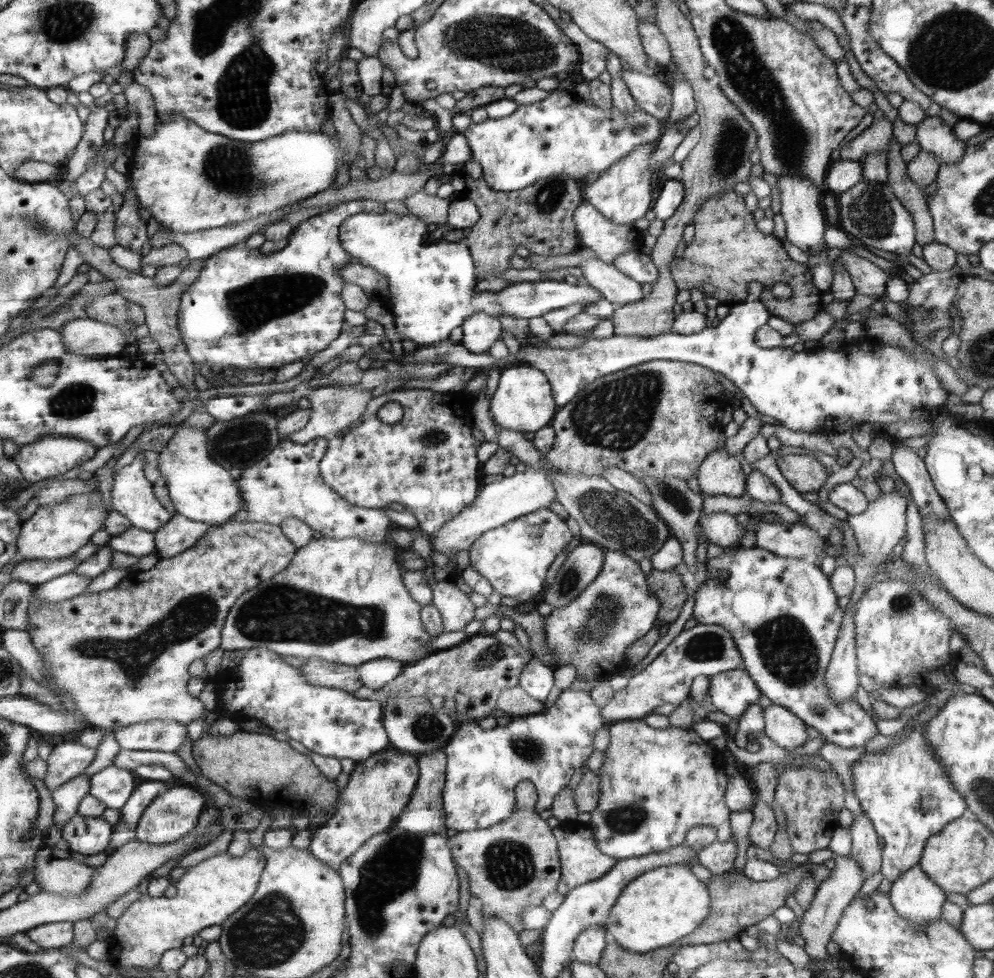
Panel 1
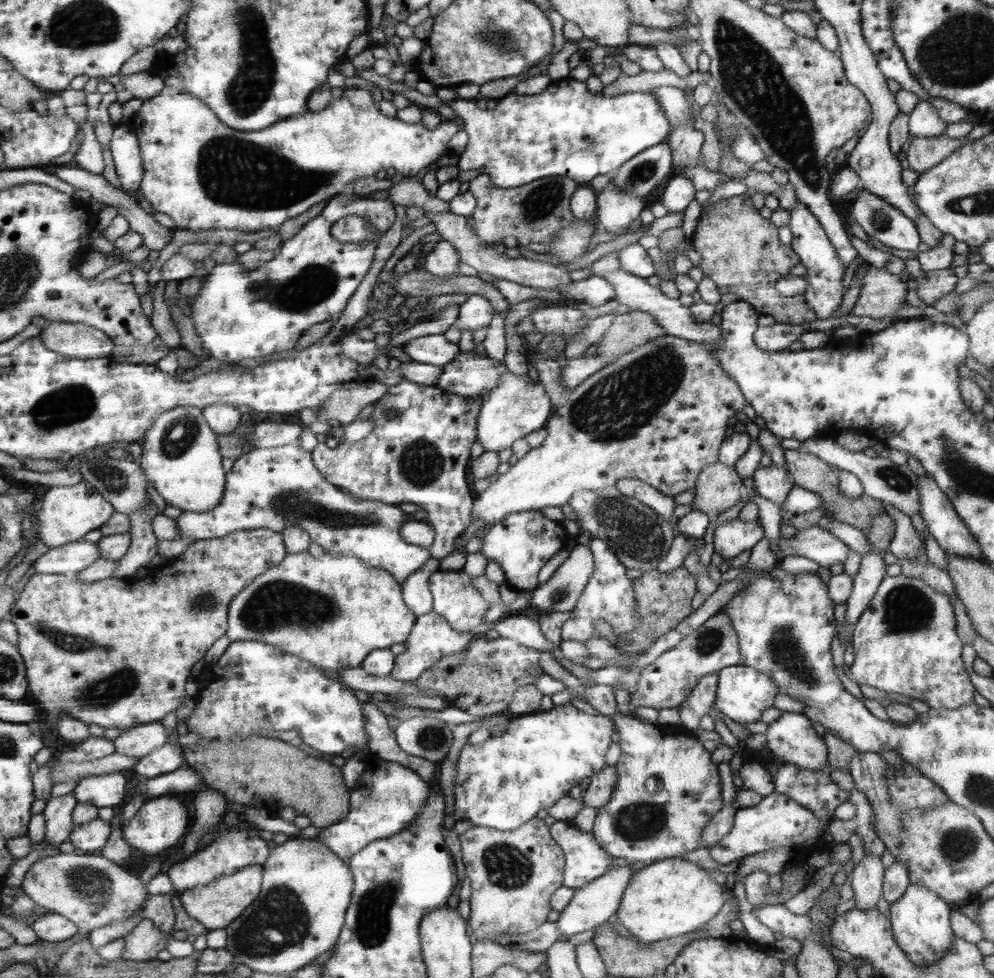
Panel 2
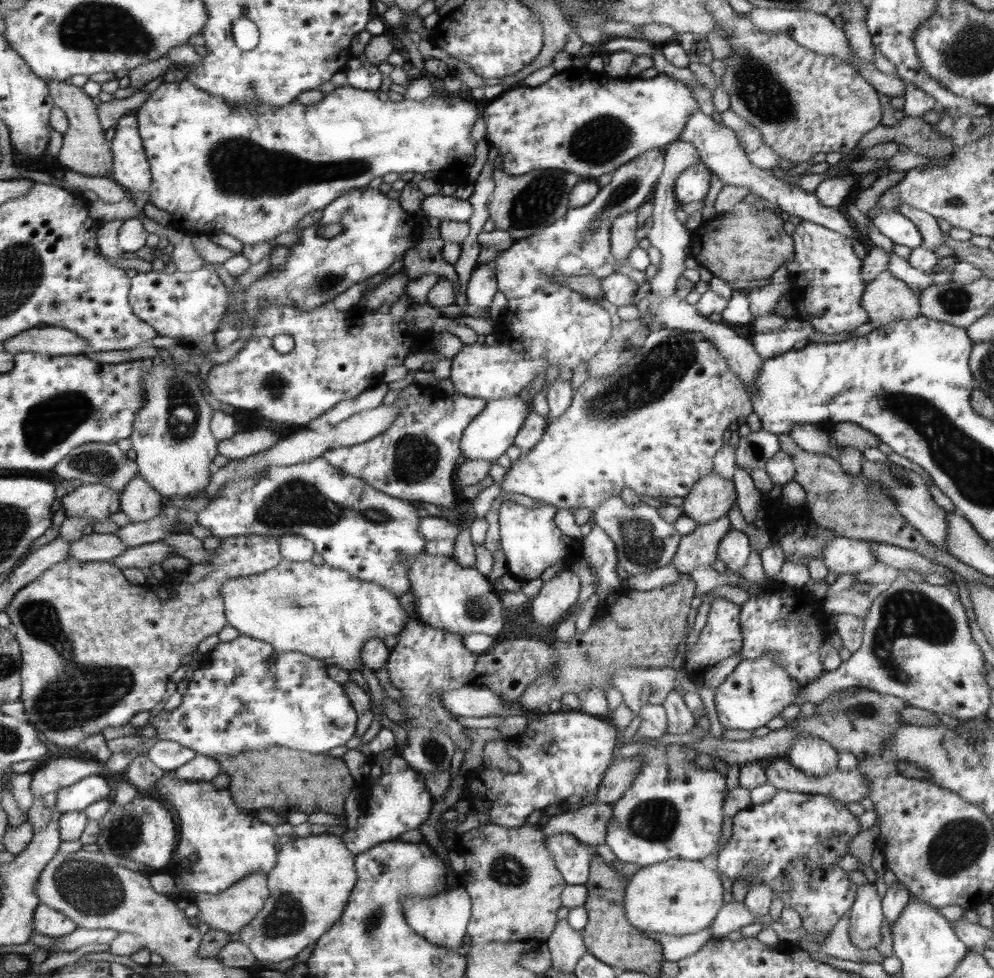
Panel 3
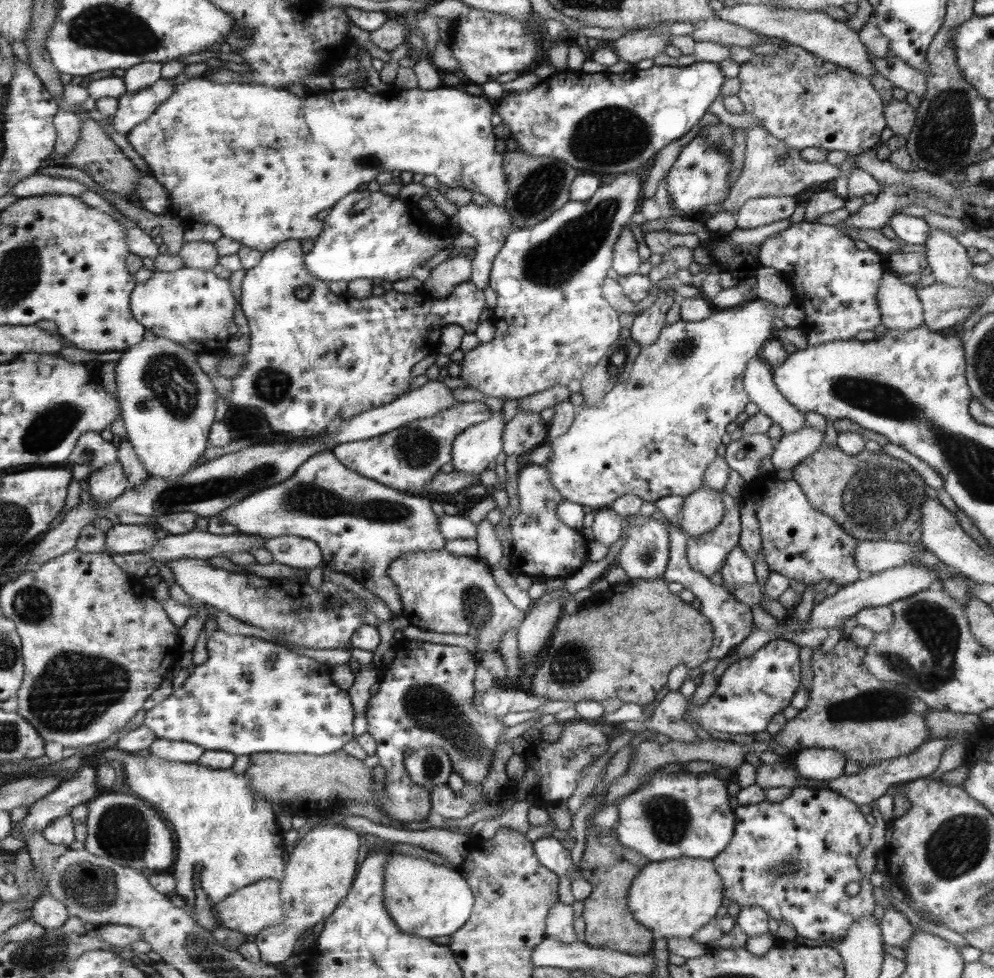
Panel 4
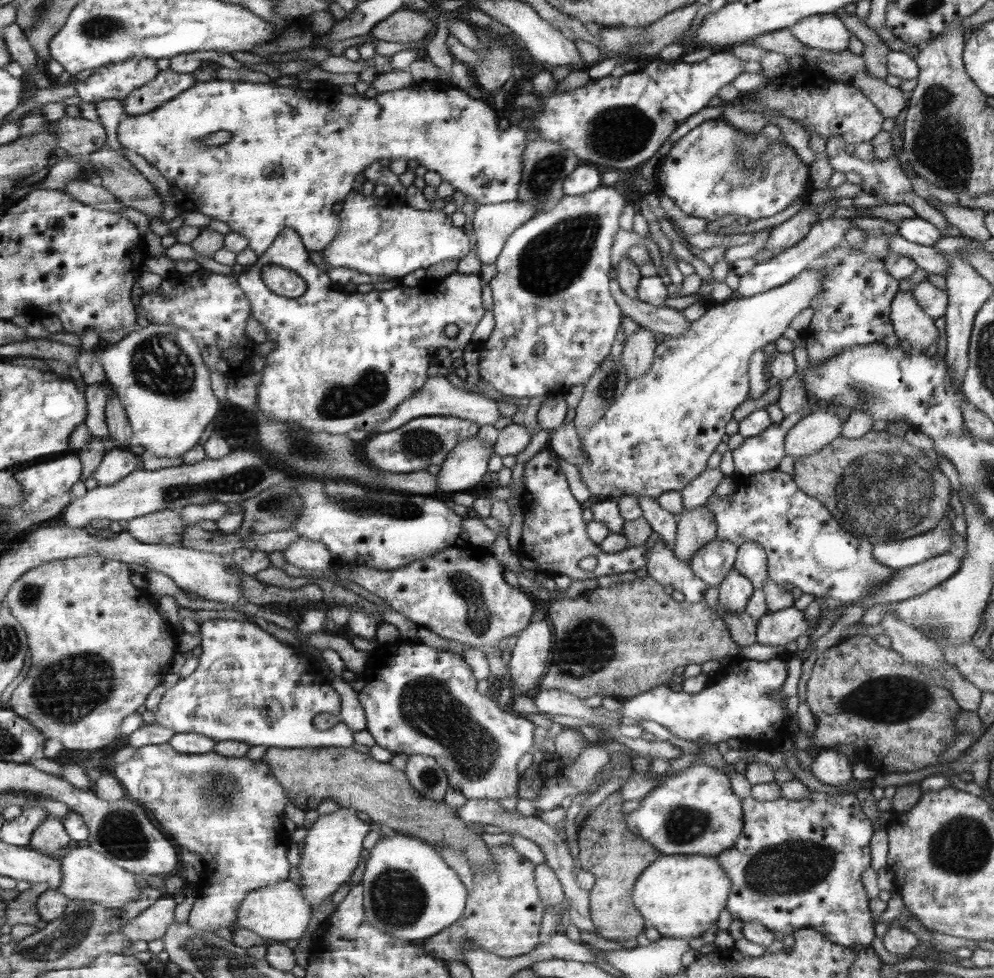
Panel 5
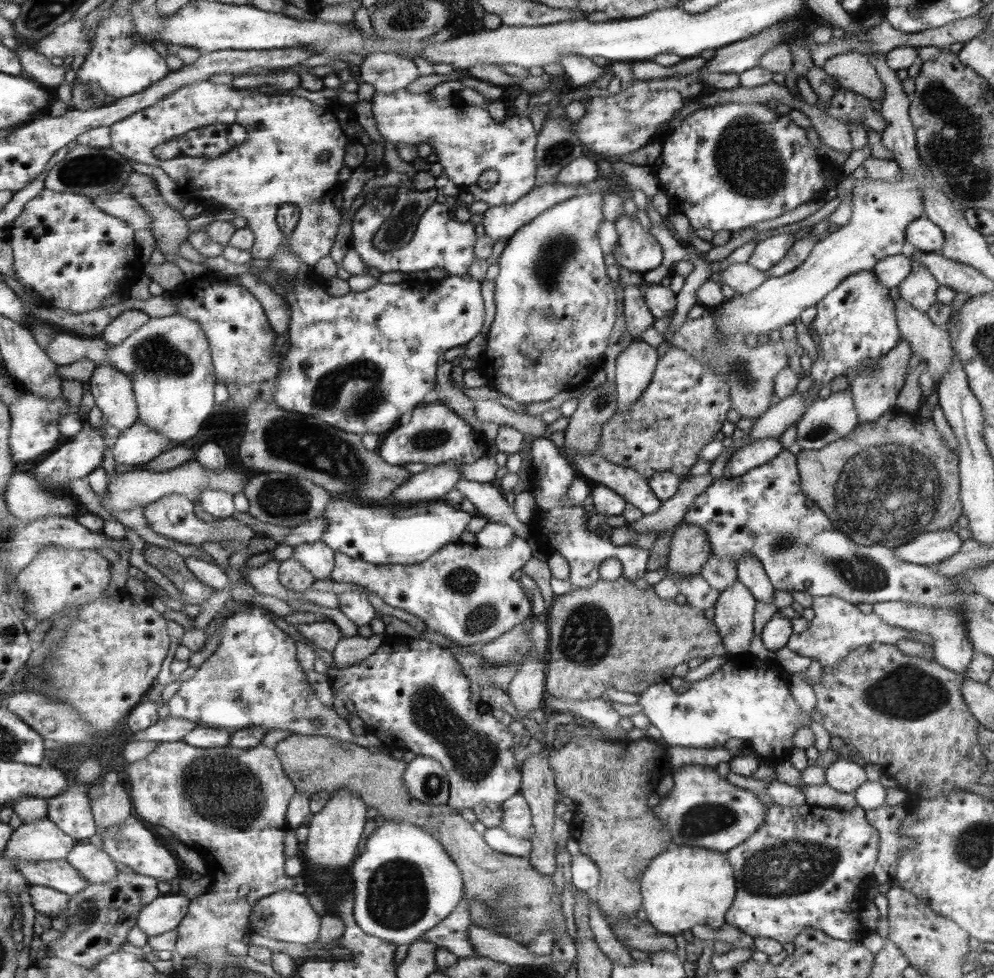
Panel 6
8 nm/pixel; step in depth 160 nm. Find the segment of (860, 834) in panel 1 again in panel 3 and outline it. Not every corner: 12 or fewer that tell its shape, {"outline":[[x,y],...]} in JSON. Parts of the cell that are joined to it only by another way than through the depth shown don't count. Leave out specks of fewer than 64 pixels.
{"outline":[[875,883],[858,887],[849,937],[860,950],[882,940],[883,908]]}

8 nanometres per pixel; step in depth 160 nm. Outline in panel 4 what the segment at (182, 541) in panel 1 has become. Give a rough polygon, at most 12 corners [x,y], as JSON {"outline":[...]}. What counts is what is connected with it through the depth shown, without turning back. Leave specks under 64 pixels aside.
{"outline":[[332,451],[220,512],[317,541],[396,615],[400,556],[442,550],[432,502]]}

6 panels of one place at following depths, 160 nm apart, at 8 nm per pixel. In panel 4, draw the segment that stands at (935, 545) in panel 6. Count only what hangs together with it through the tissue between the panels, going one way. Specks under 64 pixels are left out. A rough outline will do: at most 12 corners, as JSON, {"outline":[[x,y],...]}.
{"outline":[[860,540],[854,561],[863,575],[906,565],[917,543]]}

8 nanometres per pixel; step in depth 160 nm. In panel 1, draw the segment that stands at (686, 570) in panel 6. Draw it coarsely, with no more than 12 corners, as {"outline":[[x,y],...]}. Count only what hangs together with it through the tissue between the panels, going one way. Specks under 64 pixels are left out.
{"outline":[[718,449],[697,470],[701,492],[739,497],[748,469]]}

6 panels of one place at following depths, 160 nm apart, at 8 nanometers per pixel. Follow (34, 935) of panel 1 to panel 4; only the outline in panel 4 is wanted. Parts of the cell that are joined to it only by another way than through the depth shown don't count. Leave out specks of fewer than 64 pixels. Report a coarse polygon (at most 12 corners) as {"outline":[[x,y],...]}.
{"outline":[[48,892],[35,900],[30,918],[45,929],[64,926],[66,905]]}

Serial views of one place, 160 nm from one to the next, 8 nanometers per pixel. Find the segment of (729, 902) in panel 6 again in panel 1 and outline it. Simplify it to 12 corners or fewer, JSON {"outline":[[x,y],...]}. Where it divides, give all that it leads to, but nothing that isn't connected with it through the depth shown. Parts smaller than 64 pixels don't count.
{"outline":[[689,864],[624,887],[604,927],[644,954],[708,916],[707,884]]}

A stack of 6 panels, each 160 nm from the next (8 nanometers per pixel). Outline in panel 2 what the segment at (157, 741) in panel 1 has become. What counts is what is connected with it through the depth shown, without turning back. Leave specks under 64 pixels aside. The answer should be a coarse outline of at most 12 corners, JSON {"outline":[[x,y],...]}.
{"outline":[[161,721],[122,730],[118,754],[141,759],[164,747],[169,732]]}

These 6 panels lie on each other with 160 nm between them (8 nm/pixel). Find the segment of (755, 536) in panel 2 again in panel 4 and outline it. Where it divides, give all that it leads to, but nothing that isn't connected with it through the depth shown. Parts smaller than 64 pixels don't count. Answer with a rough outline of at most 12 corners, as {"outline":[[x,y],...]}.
{"outline":[[738,544],[720,574],[724,588],[757,583],[756,567]]}

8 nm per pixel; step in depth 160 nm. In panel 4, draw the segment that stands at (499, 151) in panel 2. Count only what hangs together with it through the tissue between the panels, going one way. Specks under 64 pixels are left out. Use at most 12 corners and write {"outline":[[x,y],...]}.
{"outline":[[719,63],[556,72],[495,102],[510,146],[581,172],[696,127]]}

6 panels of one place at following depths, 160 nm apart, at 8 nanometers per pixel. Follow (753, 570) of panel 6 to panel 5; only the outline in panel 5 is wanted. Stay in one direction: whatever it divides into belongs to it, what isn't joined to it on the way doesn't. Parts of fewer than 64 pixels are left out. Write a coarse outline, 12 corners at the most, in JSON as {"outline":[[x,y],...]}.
{"outline":[[747,540],[736,551],[734,569],[762,589],[768,554]]}

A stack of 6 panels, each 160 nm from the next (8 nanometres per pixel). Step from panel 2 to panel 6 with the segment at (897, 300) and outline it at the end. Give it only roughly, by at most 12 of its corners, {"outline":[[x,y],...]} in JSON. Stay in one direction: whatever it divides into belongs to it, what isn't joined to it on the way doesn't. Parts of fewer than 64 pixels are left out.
{"outline":[[895,303],[902,339],[940,381],[954,354],[947,325]]}

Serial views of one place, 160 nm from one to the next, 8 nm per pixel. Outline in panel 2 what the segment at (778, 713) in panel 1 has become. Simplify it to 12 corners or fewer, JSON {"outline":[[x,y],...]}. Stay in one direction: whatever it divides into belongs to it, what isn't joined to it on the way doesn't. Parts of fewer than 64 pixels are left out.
{"outline":[[782,712],[766,731],[780,763],[824,769],[823,737],[802,713]]}

